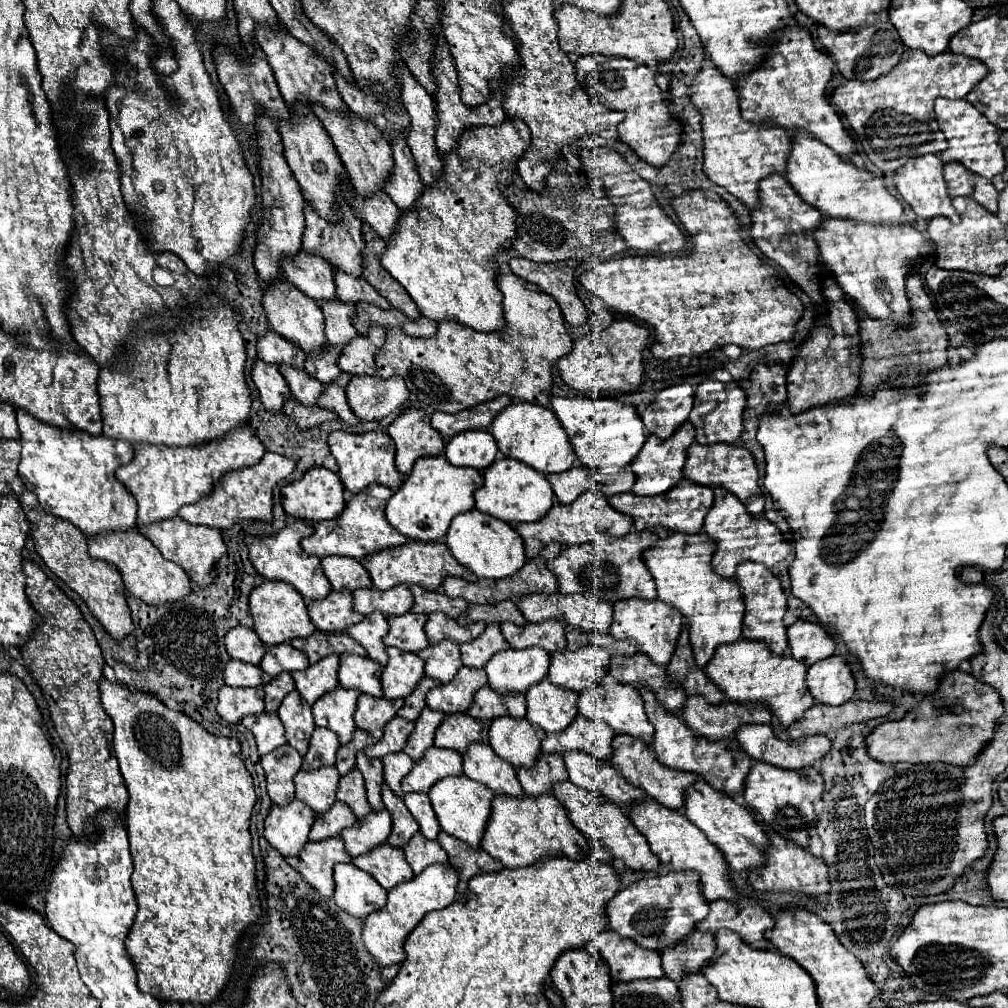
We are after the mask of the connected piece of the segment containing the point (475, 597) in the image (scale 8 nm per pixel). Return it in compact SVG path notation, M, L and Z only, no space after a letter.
M548 543L538 553L538 557L526 561L524 567L518 573L510 575L510 577L504 577L504 579L478 579L476 583L464 581L460 577L446 577L442 581L442 589L444 589L446 595L462 597L468 603L482 603L482 605L486 605L486 603L500 603L500 601L506 601L506 599L510 599L512 603L516 603L522 595L530 595L530 593L554 593L556 591L556 577L548 571L546 561L548 559L554 559L560 551L562 551L562 545L560 543Z

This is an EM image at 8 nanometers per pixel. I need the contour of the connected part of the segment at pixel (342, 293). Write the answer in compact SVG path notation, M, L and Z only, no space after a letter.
M334 269L334 283L336 283L336 293L340 301L350 301L350 303L366 301L382 309L390 307L390 303L364 277L352 277L342 269Z

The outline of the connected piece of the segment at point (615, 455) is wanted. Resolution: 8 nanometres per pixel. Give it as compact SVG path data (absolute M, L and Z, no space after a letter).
M552 397L550 405L566 429L578 459L602 473L614 473L632 463L646 441L644 423L634 405L606 397Z

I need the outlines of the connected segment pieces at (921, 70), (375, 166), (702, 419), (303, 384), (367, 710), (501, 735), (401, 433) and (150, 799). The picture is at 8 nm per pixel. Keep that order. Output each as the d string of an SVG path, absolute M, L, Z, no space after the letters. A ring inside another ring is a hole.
M904 51L898 65L874 81L846 81L838 85L832 93L832 103L846 115L850 127L858 139L866 139L866 123L878 115L878 111L890 111L890 115L910 115L914 123L936 123L934 119L934 99L964 99L978 81L984 79L986 67L982 61L956 53L940 53L928 57L924 51Z
M314 103L310 109L314 111L314 115L318 115L318 119L322 119L324 129L332 137L334 147L350 175L350 181L354 183L354 189L360 195L372 195L380 191L392 169L392 151L390 151L390 143L382 137L378 127L372 121L354 115L352 111L344 115L340 111L330 111L318 103Z
M707 379L697 387L694 396L694 409L690 411L690 421L696 427L696 441L700 445L736 443L742 433L742 413L746 407L746 397L738 383L732 381L730 387L720 381ZM703 397L710 398L710 401L705 401Z
M286 363L280 365L280 373L286 377L292 395L304 403L304 405L314 405L318 399L318 393L322 393L322 383L318 379L314 379L312 375L308 375L306 371L298 369L298 367L290 367Z
M362 693L358 697L358 709L354 713L354 721L356 727L368 731L370 735L374 735L376 739L382 737L382 729L384 725L396 715L396 703L384 697L372 697Z
M510 715L494 717L488 743L494 753L508 763L518 767L532 767L536 757L540 755L540 741L544 739L542 727L534 727L526 717L516 719Z
M424 409L402 411L388 427L390 437L396 443L396 467L402 475L408 475L414 461L424 455L440 455L444 441L430 425L430 415Z
M106 677L100 679L100 701L104 711L110 715L114 723L114 753L120 763L120 771L124 775L126 787L128 787L128 805L126 805L126 831L128 831L128 841L130 841L130 855L134 861L134 873L132 873L132 887L136 895L136 917L130 927L130 933L126 937L126 951L136 967L138 975L138 987L142 993L150 993L162 1001L174 999L178 1003L202 1003L210 1005L212 1001L218 999L218 991L222 991L230 979L232 963L236 957L236 941L240 933L250 925L252 921L260 919L262 909L258 901L258 891L256 891L256 867L254 867L254 857L252 857L252 839L250 839L250 815L252 807L256 803L256 793L252 785L252 777L244 767L244 761L240 759L240 743L238 739L232 737L218 737L208 733L202 725L192 721L186 713L168 709L160 699L156 699L150 693L142 691L130 691L128 687L122 687L120 683L112 683Z

